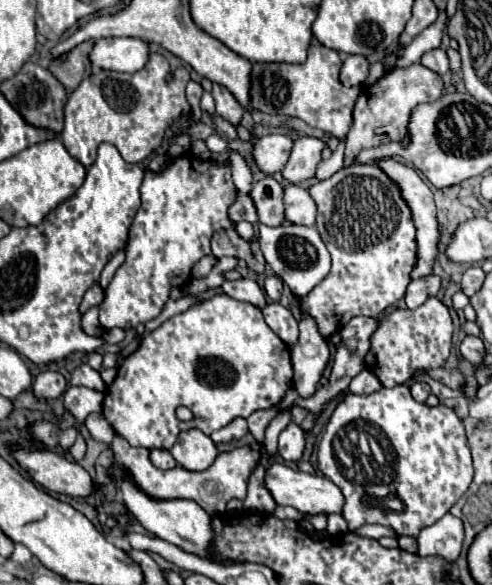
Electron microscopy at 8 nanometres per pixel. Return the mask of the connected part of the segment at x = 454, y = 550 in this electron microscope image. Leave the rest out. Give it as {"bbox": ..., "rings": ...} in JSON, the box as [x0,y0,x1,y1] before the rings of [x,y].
{"bbox":[417,513,463,563],"rings":[[[451,513],[443,515],[431,527],[425,527],[417,537],[417,553],[421,557],[441,557],[443,561],[455,563],[463,549],[463,521]]]}

